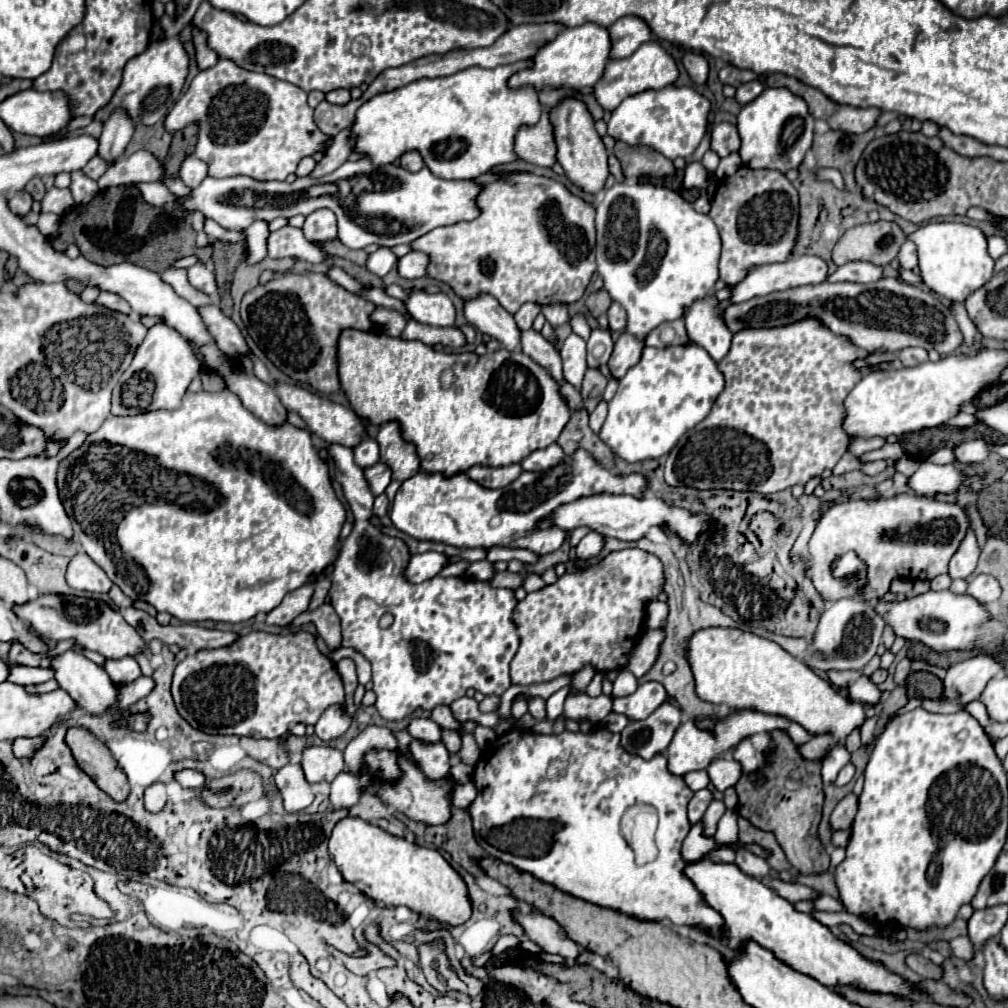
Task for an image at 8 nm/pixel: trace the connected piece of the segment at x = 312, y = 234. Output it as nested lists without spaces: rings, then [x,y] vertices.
[[[316,210],[312,214],[306,216],[304,228],[302,228],[304,236],[314,242],[314,240],[322,240],[322,242],[330,242],[336,240],[336,218],[332,210]]]

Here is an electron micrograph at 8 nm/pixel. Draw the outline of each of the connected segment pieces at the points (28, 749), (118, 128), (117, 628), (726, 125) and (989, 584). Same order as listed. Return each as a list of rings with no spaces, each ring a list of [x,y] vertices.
[[[42,736],[38,738],[16,738],[14,740],[14,754],[16,756],[30,756],[42,744]]]
[[[114,110],[114,114],[110,114],[110,118],[104,122],[98,156],[102,156],[108,162],[120,158],[132,134],[134,122],[130,122],[130,114],[126,114],[126,110]]]
[[[44,594],[34,602],[28,602],[24,606],[12,608],[18,618],[28,620],[30,626],[36,630],[38,636],[42,636],[48,642],[60,642],[74,638],[80,646],[94,650],[102,654],[108,660],[120,660],[124,656],[136,656],[146,654],[146,642],[140,638],[140,634],[128,626],[118,610],[112,610],[108,604],[98,600],[86,600],[78,596],[54,596]]]
[[[720,122],[712,128],[712,144],[710,150],[714,150],[720,158],[738,152],[740,150],[740,136],[734,124],[730,122]]]
[[[978,574],[972,578],[966,594],[972,596],[974,600],[982,602],[982,606],[990,606],[992,602],[996,602],[1000,598],[1000,586],[998,586],[996,578],[992,578],[988,574]]]

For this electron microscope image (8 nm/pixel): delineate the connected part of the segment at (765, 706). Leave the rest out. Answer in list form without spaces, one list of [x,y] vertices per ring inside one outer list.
[[[706,628],[696,630],[686,642],[686,660],[694,674],[696,694],[712,704],[726,704],[730,710],[756,708],[766,714],[786,716],[798,724],[802,724],[810,734],[832,734],[836,744],[844,744],[846,736],[864,724],[864,706],[846,700],[846,696],[838,694],[830,682],[816,676],[806,664],[790,656],[776,642],[760,638],[752,632],[742,632],[738,628]]]

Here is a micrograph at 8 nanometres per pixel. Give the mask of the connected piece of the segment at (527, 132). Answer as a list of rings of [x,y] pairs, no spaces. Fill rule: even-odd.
[[[544,110],[540,122],[532,128],[522,126],[516,134],[514,150],[520,160],[536,164],[536,166],[552,166],[556,162],[556,144],[552,136],[552,126],[548,120],[548,112]]]

